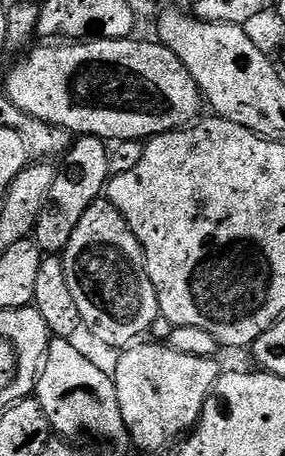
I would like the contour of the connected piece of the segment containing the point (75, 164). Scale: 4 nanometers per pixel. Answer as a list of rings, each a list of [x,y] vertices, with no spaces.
[[[80,135],[71,142],[70,148],[64,152],[60,170],[52,181],[52,189],[48,193],[42,212],[34,225],[32,239],[38,242],[42,253],[61,253],[65,251],[68,241],[72,241],[72,232],[80,225],[80,217],[105,192],[111,178],[108,169],[108,143],[96,135]]]

